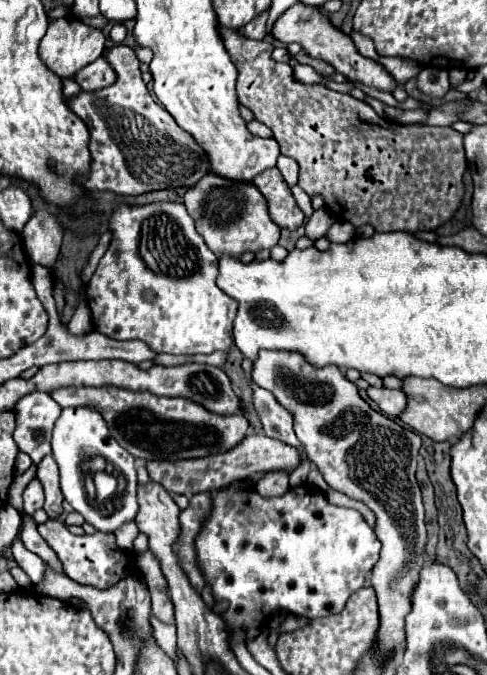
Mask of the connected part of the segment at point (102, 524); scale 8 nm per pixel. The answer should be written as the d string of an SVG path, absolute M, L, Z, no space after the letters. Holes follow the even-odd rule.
M63 408L61 416L53 428L53 458L59 466L59 484L65 500L77 510L89 524L99 532L115 532L125 522L136 517L139 506L137 502L137 470L135 458L113 440L103 416L93 408ZM101 456L105 460L105 472L117 478L117 490L103 502L97 502L93 492L93 480L87 480L87 460Z

